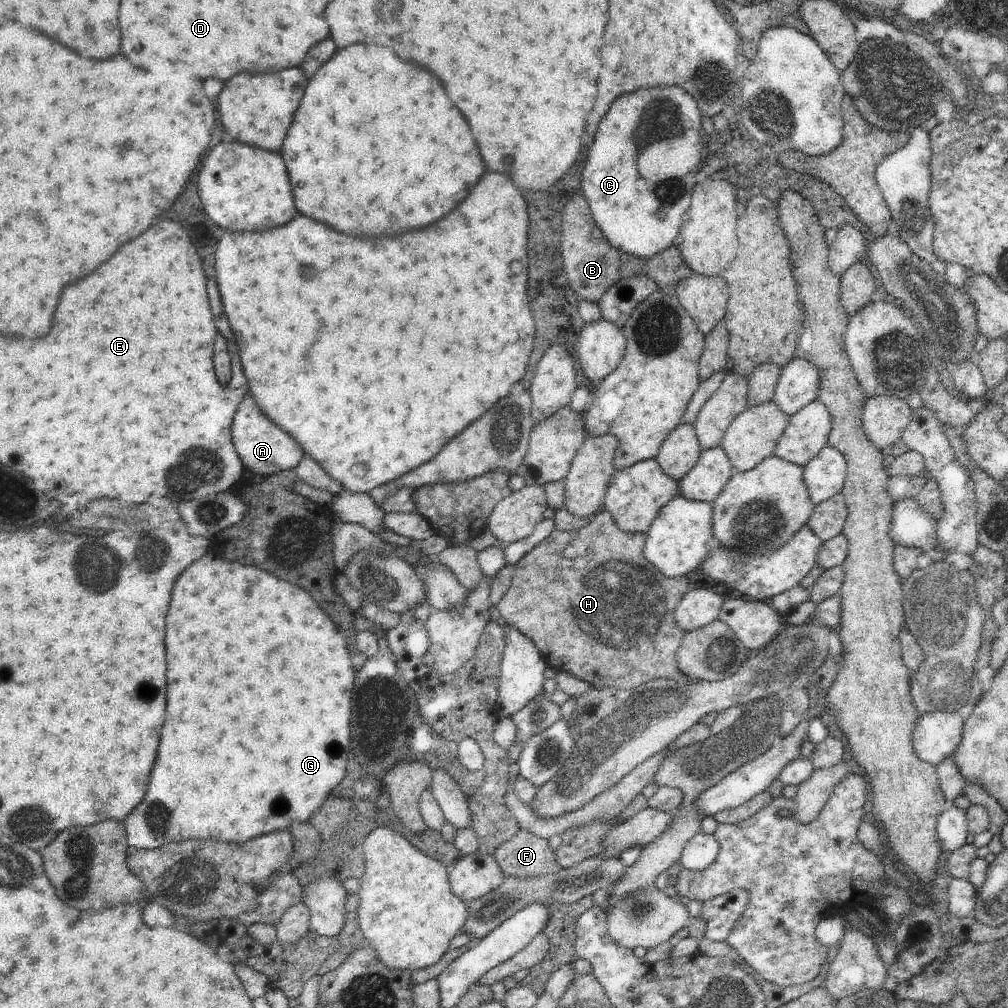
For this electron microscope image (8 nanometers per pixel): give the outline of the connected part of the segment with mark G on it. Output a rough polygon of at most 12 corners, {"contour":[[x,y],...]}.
{"contour":[[209,550],[166,616],[130,847],[243,843],[347,775],[356,670]]}

